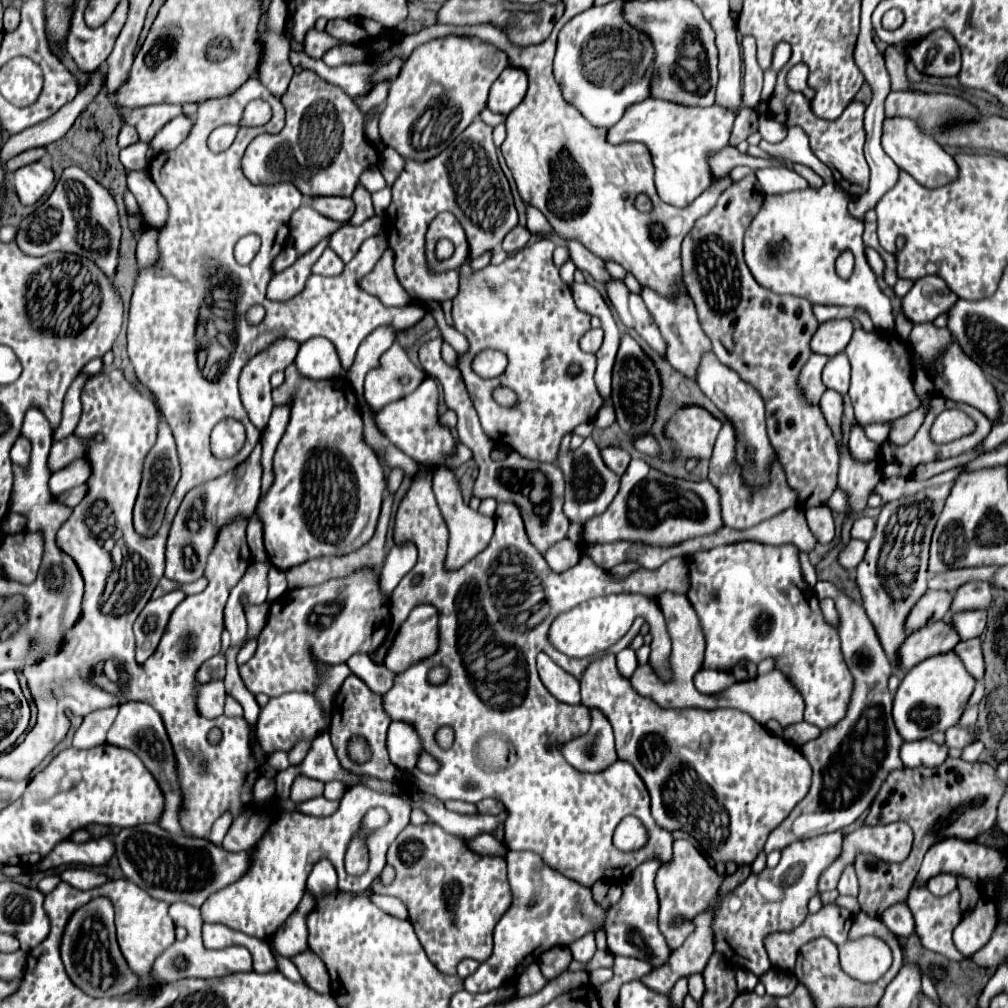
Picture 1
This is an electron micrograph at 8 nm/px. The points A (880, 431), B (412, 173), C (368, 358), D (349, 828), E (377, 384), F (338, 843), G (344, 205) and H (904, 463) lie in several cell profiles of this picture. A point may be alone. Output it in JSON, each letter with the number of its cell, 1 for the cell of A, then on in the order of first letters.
{"A":1,"B":2,"C":3,"D":4,"E":5,"F":4,"G":6,"H":7}

